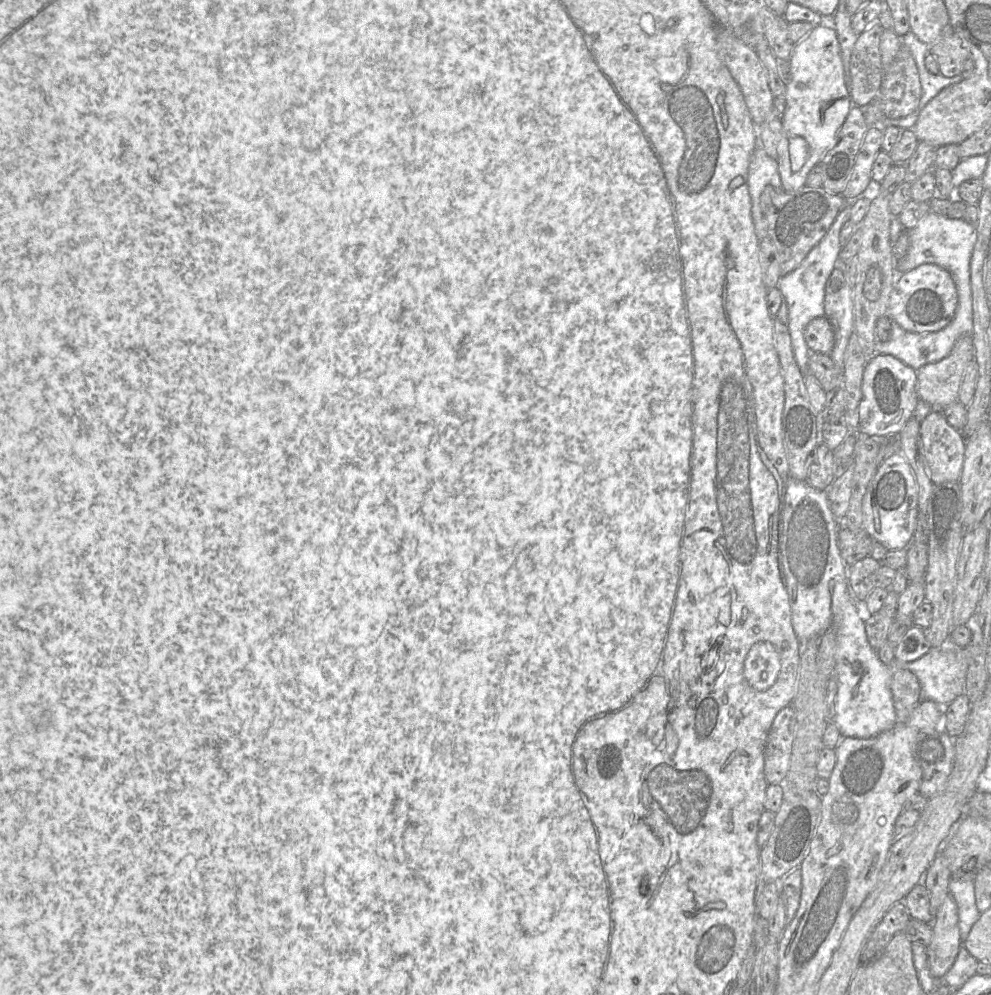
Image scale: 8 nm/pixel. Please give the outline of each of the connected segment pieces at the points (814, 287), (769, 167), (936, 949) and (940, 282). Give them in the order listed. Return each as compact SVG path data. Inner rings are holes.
M844 208L836 217L827 234L814 246L802 263L792 272L780 278L777 288L782 294L788 307L788 330L791 337L792 348L797 365L805 374L808 371L808 358L810 350L804 339L804 330L808 323L817 317L824 317L825 285L832 271L835 269L835 262L842 249L839 236L845 223L849 221L850 208Z
M762 147L753 152L748 171L748 190L751 198L751 215L755 233L759 241L767 238L767 223L761 209L760 198L766 186L776 181L774 174L779 174L777 160L769 157Z
M951 894L946 896L936 913L932 928L933 938L927 947L928 967L934 978L944 979L963 946L958 906Z
M922 264L904 274L898 274L890 294L888 315L907 331L932 332L950 323L957 305L957 289L950 272L936 264Z

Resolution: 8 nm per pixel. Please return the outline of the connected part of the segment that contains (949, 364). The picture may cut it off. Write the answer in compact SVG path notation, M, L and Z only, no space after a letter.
M962 336L955 342L948 356L916 370L918 398L935 411L941 411L958 401L965 370L972 360L975 360L972 336Z

